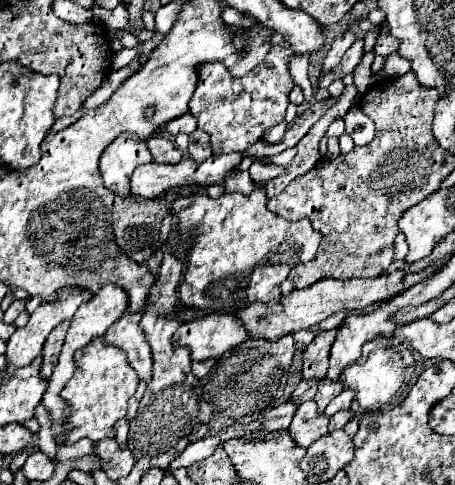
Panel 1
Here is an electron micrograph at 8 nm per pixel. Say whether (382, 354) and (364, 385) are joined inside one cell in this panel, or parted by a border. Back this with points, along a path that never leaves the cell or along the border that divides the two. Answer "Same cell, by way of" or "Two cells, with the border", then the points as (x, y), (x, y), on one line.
Same cell, by way of (376, 370)

